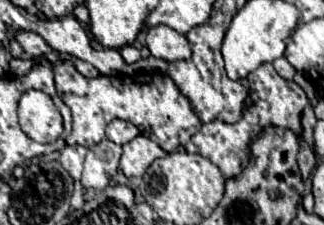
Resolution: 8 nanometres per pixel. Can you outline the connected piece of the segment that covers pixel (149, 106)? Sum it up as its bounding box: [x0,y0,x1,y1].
[53,63,201,153]

